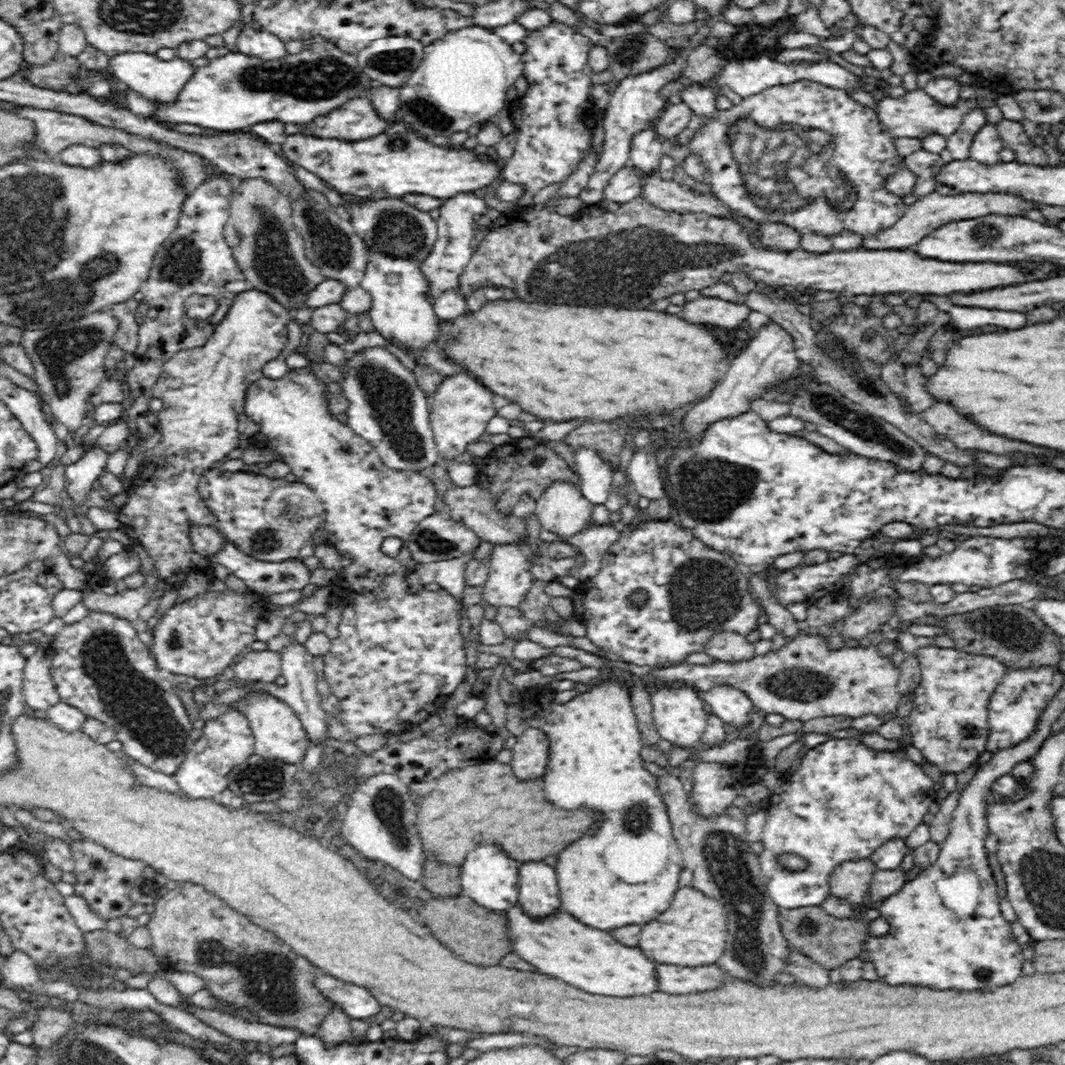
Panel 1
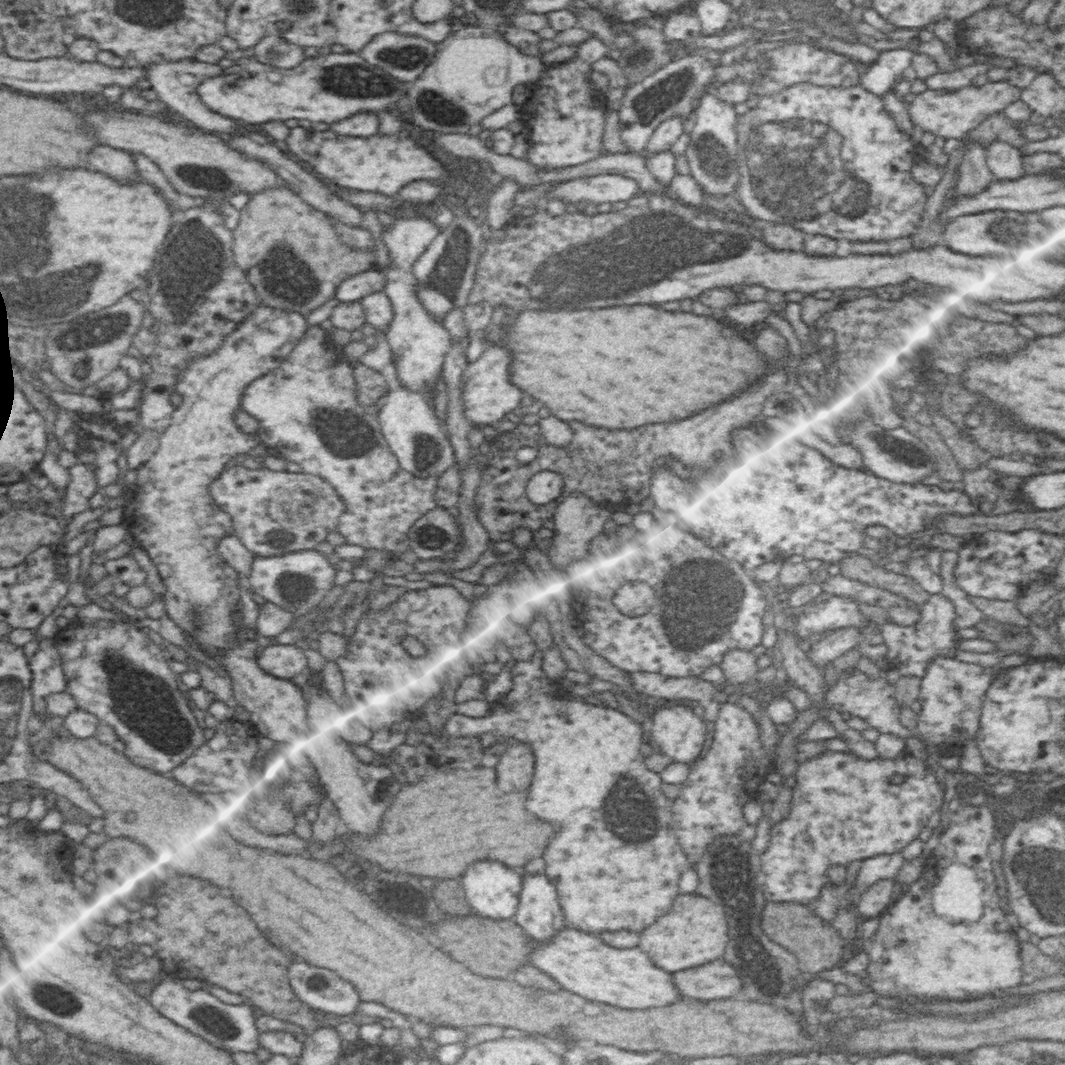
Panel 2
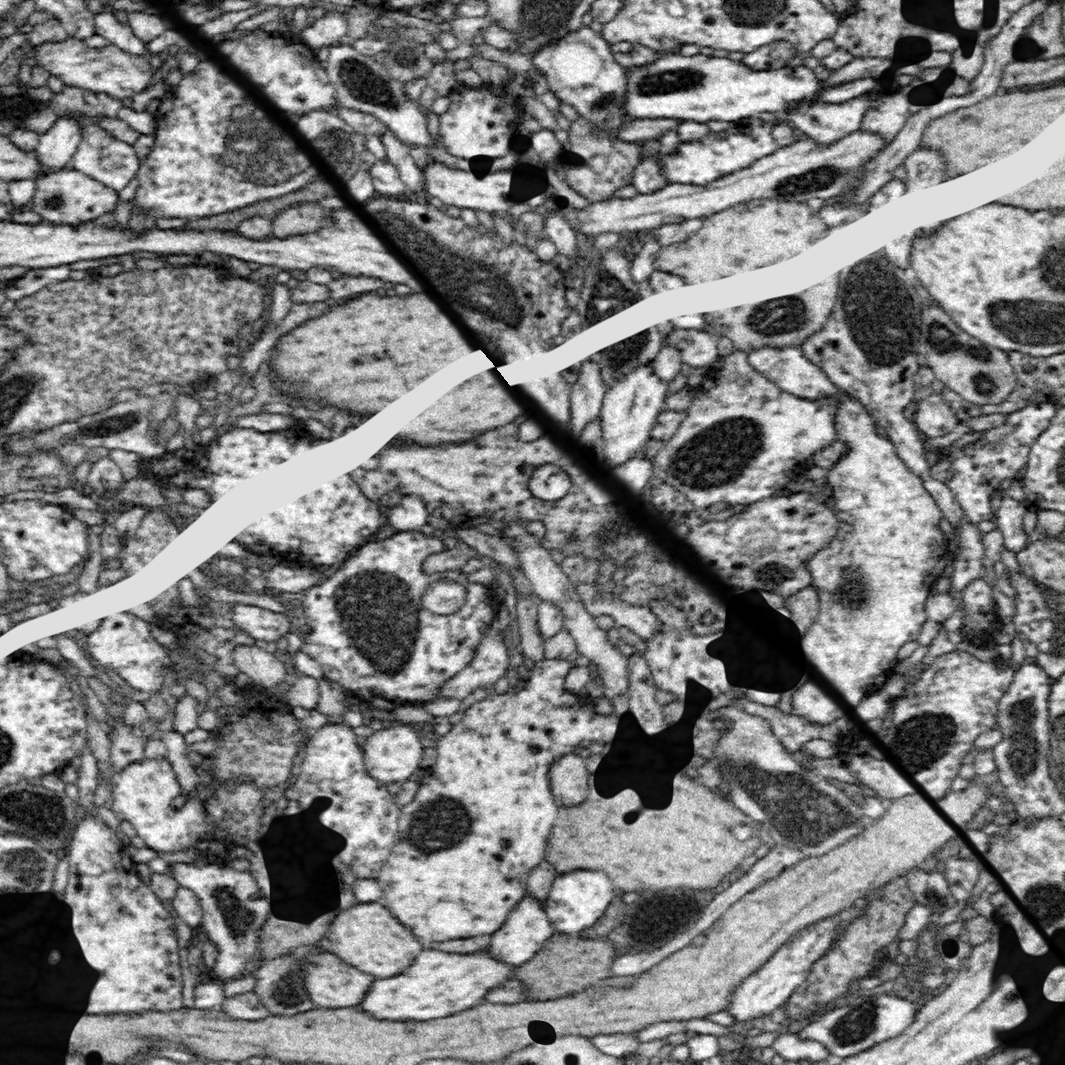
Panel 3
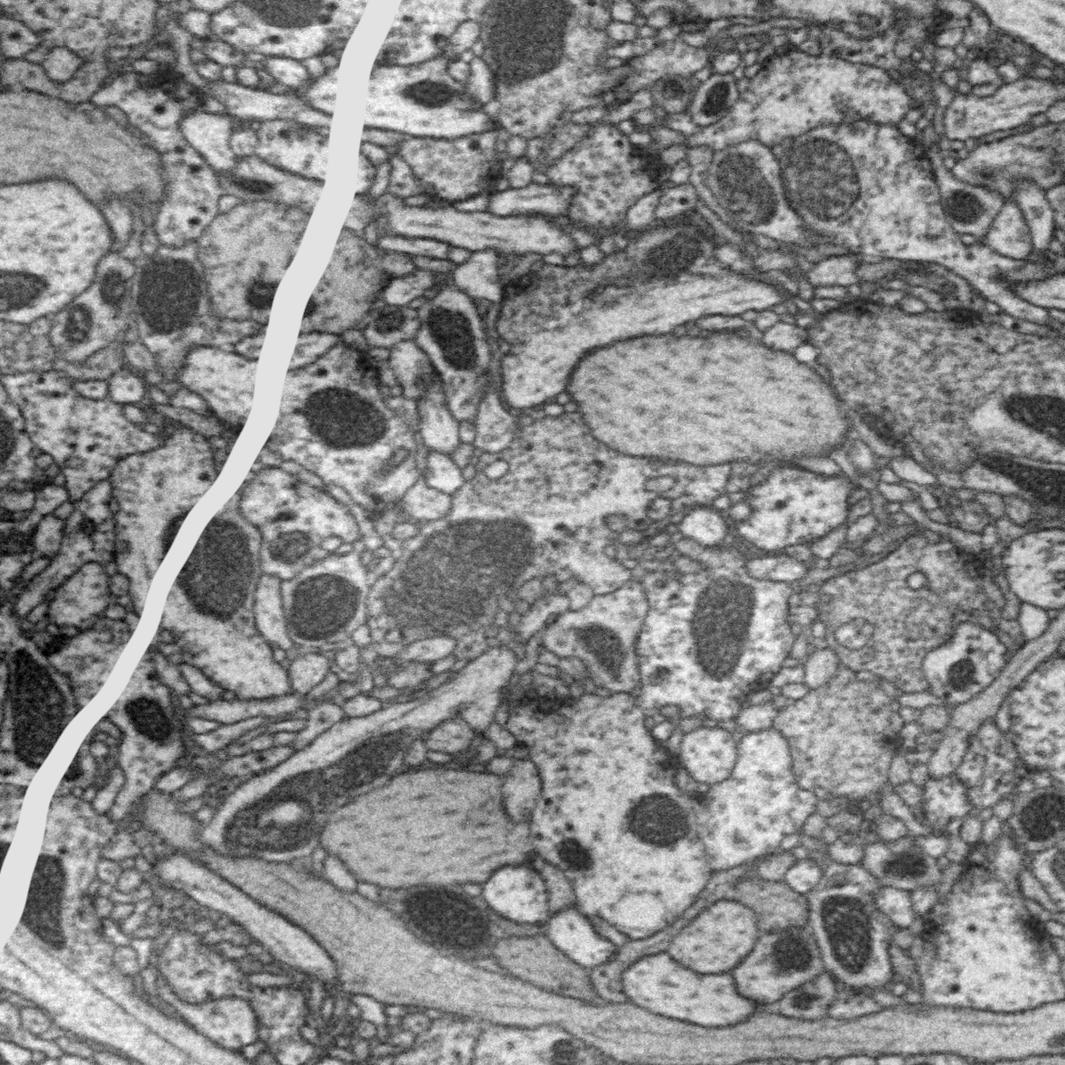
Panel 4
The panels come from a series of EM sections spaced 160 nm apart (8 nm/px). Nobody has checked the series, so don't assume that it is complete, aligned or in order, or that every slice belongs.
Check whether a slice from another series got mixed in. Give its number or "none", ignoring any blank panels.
none

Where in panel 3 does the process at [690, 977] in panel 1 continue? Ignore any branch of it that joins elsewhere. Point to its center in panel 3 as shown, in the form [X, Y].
[330, 983]

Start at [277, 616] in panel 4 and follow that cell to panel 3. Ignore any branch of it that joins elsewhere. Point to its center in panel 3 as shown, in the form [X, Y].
[805, 607]

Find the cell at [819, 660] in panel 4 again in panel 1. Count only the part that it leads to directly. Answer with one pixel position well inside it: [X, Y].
[871, 614]

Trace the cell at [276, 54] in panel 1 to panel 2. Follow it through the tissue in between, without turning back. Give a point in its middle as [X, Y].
[271, 51]

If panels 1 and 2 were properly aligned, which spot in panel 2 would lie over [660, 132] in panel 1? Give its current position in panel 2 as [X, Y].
[666, 128]

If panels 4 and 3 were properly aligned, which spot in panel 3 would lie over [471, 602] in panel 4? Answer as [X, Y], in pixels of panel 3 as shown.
[630, 586]

